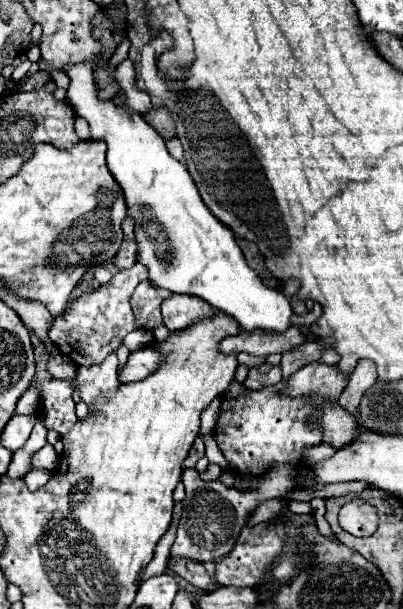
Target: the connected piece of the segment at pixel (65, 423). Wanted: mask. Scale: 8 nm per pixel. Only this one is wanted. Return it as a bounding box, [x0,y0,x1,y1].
[40,380,74,434]

